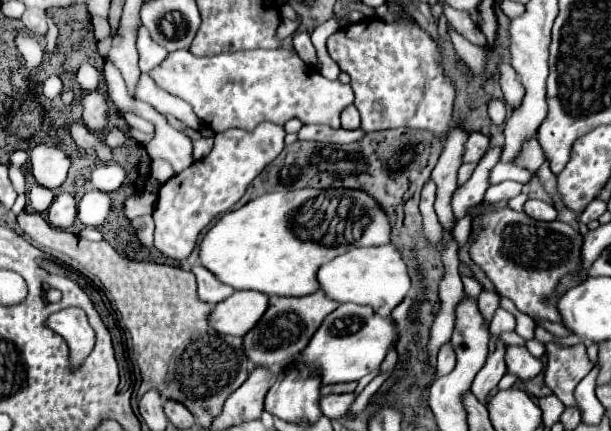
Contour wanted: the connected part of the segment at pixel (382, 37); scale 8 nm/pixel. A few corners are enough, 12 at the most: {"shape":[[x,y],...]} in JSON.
{"shape":[[362,19],[328,56],[364,132],[446,134],[456,86],[414,24]]}

